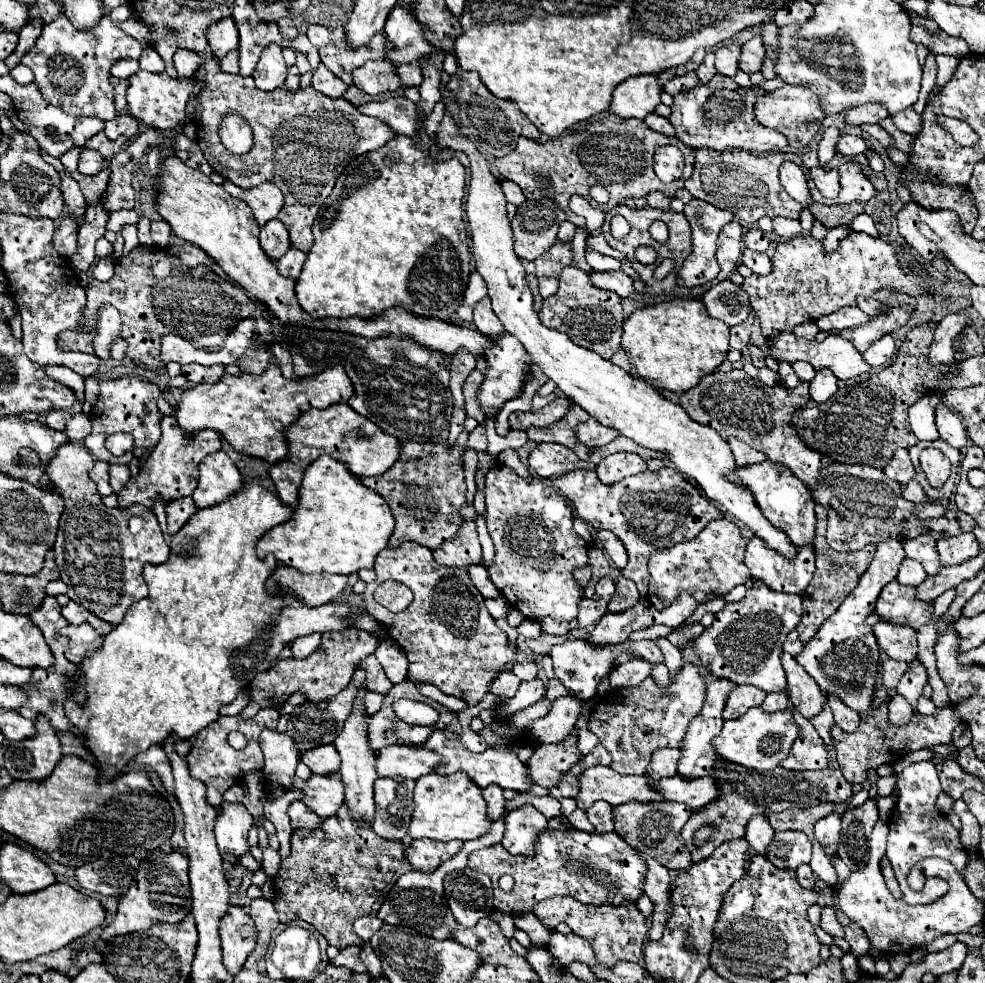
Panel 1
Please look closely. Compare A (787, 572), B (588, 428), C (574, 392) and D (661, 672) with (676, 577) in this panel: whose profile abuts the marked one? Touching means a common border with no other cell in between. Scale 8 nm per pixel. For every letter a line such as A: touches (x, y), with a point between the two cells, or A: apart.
A: touches (744, 563)
B: apart
C: touches (731, 519)
D: apart

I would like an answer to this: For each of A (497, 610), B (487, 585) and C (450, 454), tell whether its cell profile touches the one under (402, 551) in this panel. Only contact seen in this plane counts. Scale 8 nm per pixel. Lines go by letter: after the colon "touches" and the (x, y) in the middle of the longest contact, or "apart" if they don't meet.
A: touches (488, 610)
B: touches (473, 584)
C: touches (412, 541)

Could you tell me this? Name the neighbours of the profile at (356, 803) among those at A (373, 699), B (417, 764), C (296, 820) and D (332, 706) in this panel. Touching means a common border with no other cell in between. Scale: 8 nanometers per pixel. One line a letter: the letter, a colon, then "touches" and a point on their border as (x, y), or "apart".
A: touches (364, 705)
B: touches (374, 765)
C: apart
D: touches (348, 712)

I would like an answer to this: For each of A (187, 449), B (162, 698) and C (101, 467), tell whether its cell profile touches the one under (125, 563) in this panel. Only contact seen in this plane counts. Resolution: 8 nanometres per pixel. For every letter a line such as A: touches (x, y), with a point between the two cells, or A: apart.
A: touches (135, 503)
B: touches (145, 583)
C: touches (92, 480)

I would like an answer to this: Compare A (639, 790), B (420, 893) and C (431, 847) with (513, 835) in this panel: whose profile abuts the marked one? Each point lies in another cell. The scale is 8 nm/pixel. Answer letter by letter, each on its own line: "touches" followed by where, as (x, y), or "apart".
A: apart
B: touches (505, 827)
C: apart

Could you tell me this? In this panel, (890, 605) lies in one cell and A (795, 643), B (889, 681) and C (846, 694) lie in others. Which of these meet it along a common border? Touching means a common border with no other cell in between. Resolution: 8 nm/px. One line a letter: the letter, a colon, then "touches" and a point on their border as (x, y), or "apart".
A: apart
B: apart
C: touches (880, 591)

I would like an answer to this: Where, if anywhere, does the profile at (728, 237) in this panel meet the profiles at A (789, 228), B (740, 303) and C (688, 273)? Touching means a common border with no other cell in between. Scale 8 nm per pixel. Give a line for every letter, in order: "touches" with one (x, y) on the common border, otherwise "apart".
A: apart
B: touches (719, 281)
C: touches (716, 250)

